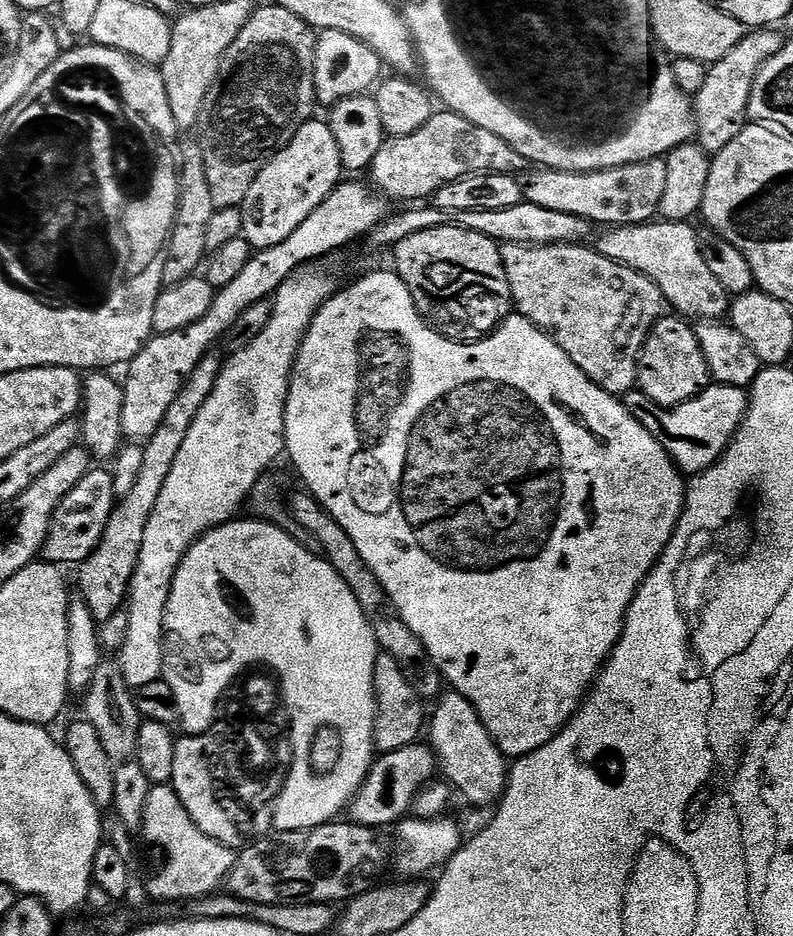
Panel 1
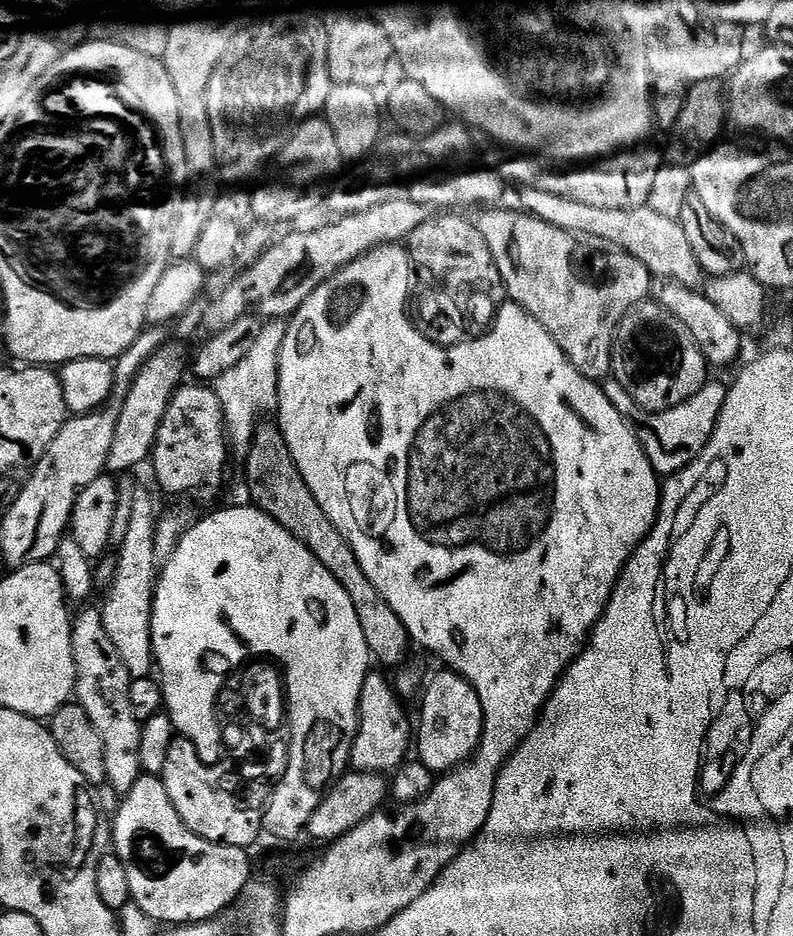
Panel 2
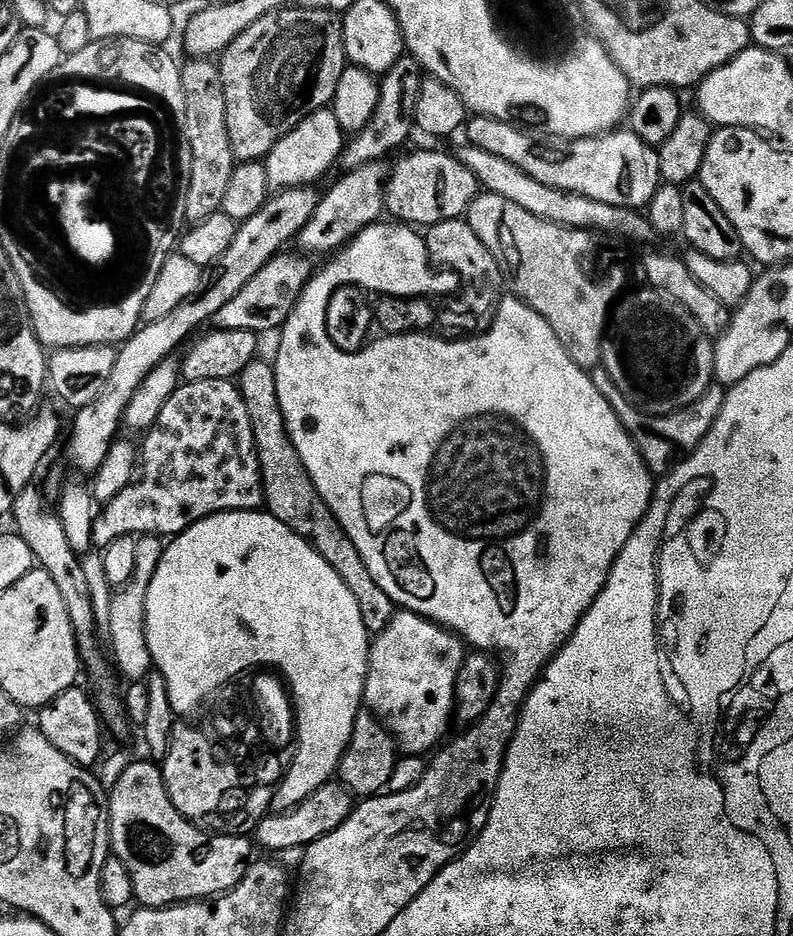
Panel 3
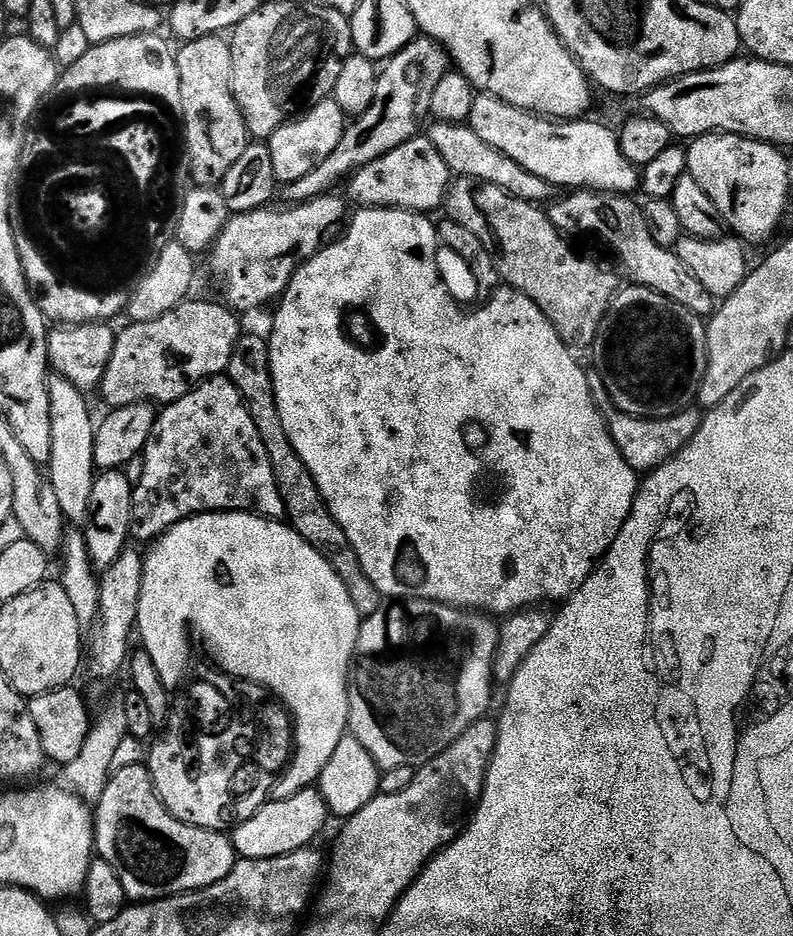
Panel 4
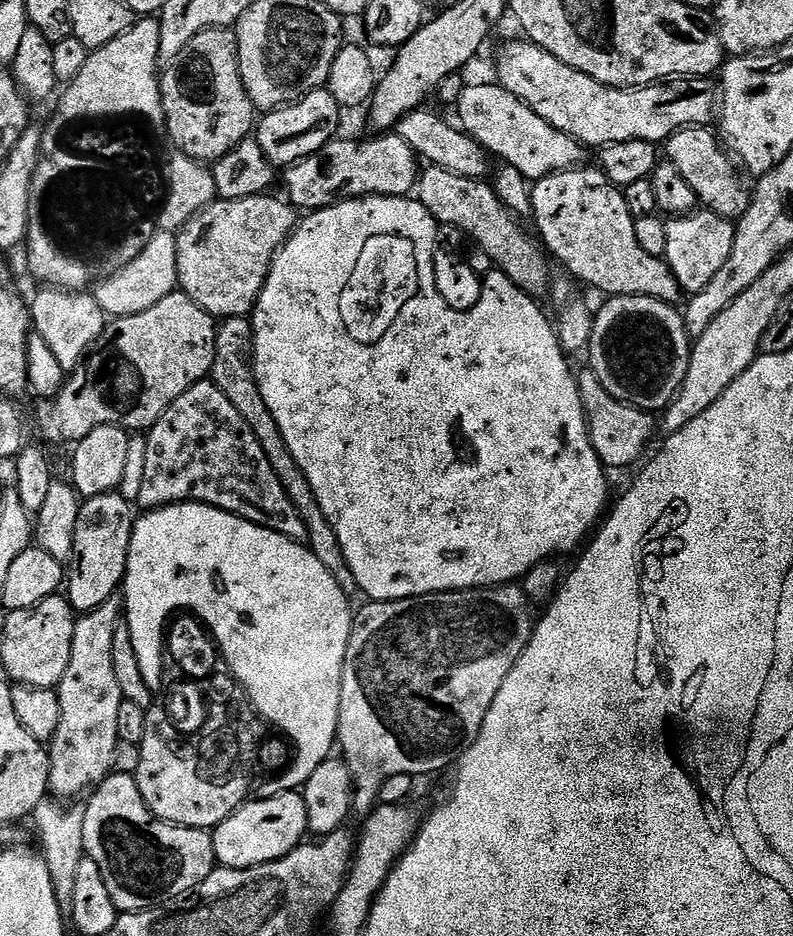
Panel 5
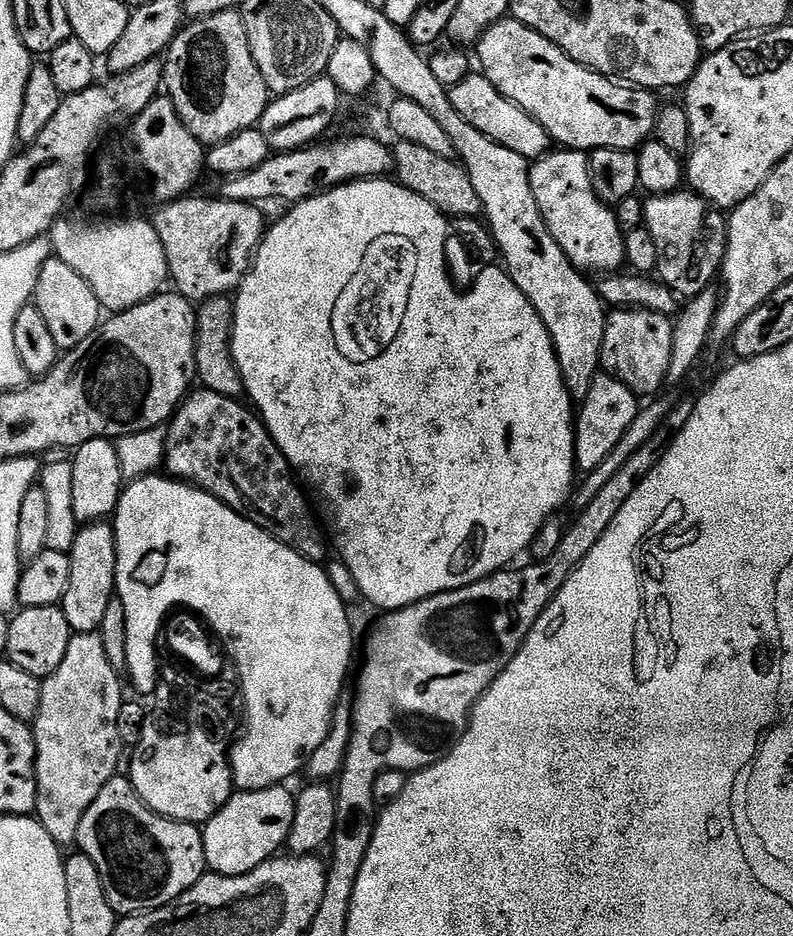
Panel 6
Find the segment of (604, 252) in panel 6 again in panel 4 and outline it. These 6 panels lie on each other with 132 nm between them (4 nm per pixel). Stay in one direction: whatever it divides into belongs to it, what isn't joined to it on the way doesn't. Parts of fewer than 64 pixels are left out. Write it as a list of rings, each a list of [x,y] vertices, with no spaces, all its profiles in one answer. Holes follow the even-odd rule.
[[[572,190],[551,201],[547,205],[548,221],[561,233],[593,232],[601,236],[610,247],[616,251],[624,272],[633,285],[649,288],[682,306],[697,318],[711,317],[716,311],[717,301],[704,286],[682,266],[675,251],[658,246],[650,232],[646,230],[646,222],[642,218],[642,207],[635,204],[632,198],[615,192],[590,192],[587,190]],[[564,196],[564,197],[563,197]],[[704,316],[704,317],[703,317]]]

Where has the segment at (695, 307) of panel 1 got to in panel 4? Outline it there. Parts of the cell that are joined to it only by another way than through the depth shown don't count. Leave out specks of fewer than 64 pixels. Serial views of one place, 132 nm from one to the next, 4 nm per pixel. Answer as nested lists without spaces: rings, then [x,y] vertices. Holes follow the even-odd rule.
[[[439,122],[431,125],[433,128],[426,132],[429,142],[442,154],[442,159],[446,161],[446,166],[457,177],[469,176],[472,180],[478,180],[482,184],[498,186],[506,194],[510,194],[519,200],[525,200],[537,206],[547,205],[549,202],[557,199],[558,189],[556,185],[546,182],[546,178],[538,178],[538,174],[530,174],[530,170],[522,170],[518,162],[506,158],[494,146],[486,146],[478,134],[463,124],[441,124]]]

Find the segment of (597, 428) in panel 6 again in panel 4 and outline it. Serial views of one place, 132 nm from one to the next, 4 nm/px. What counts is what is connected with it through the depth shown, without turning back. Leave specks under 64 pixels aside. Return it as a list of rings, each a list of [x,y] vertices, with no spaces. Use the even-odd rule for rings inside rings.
[[[599,378],[589,379],[588,385],[594,402],[599,406],[600,415],[603,416],[604,423],[608,426],[608,432],[618,446],[622,458],[626,458],[628,465],[635,468],[637,473],[647,474],[662,467],[667,460],[678,455],[700,429],[702,416],[699,411],[696,411],[697,413],[692,412],[693,410],[676,412],[673,416],[667,416],[661,420],[639,420],[637,416],[627,416],[625,412],[619,412],[617,408],[612,407]]]

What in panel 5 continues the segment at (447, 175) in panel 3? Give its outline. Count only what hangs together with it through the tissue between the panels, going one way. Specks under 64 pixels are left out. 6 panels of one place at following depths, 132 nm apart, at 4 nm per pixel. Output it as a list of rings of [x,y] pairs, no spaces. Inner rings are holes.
[[[376,134],[373,140],[334,138],[322,150],[283,169],[286,199],[297,210],[329,208],[362,196],[407,196],[416,190],[422,171],[416,152],[395,134]]]

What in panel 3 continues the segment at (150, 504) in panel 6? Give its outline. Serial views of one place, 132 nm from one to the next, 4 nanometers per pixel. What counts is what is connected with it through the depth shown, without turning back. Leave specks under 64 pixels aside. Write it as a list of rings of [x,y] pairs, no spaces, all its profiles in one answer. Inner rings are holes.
[[[266,510],[216,512],[212,516],[202,518],[202,522],[194,522],[194,526],[190,526],[182,535],[171,537],[170,543],[165,547],[161,556],[161,561],[158,562],[146,594],[145,636],[155,671],[160,672],[166,682],[170,706],[177,717],[180,717],[183,712],[188,712],[188,708],[192,708],[192,704],[196,704],[200,696],[208,693],[208,688],[216,688],[220,680],[244,668],[244,664],[268,660],[271,664],[280,664],[280,668],[284,668],[284,672],[292,676],[292,688],[296,688],[296,701],[300,703],[300,728],[296,735],[295,746],[300,756],[296,756],[296,768],[292,768],[292,776],[288,776],[287,782],[280,786],[280,796],[274,796],[276,804],[271,809],[273,813],[289,812],[293,806],[310,798],[310,794],[317,792],[322,785],[329,783],[337,775],[340,759],[344,757],[344,751],[348,749],[348,743],[352,737],[356,715],[362,711],[364,683],[368,673],[370,634],[362,622],[362,613],[358,610],[358,602],[354,594],[346,590],[342,578],[338,578],[338,574],[332,567],[302,537],[294,534],[290,526],[278,522],[278,518],[274,518]]]

